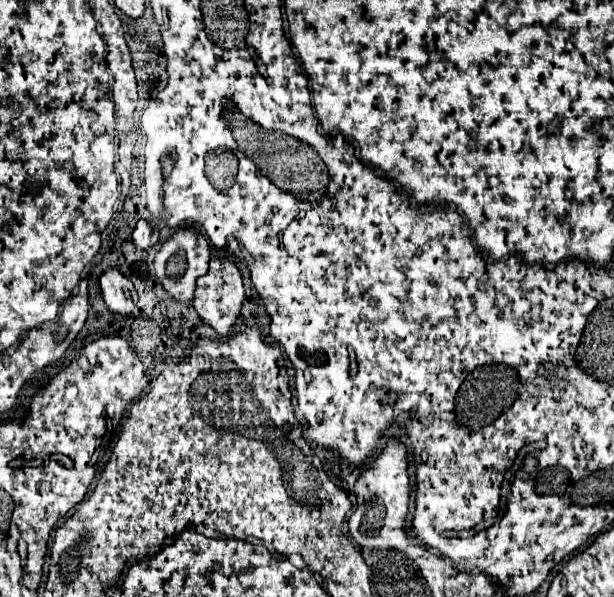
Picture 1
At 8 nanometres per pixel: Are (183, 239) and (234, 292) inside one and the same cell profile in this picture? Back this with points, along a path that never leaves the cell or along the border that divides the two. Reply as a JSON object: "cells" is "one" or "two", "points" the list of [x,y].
{"cells":"two","points":[[190,305],[191,301],[195,298],[197,279],[208,273],[209,261],[212,256]]}

